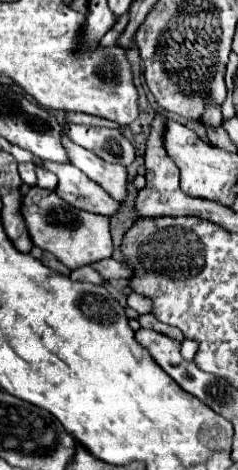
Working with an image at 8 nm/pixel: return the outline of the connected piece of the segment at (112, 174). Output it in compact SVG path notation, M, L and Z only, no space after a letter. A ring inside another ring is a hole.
M65 132L61 134L61 144L67 150L69 162L77 166L83 174L87 174L91 180L95 180L113 200L121 202L125 198L125 178L127 178L125 166L103 162L91 150L85 150L79 144L71 142Z

